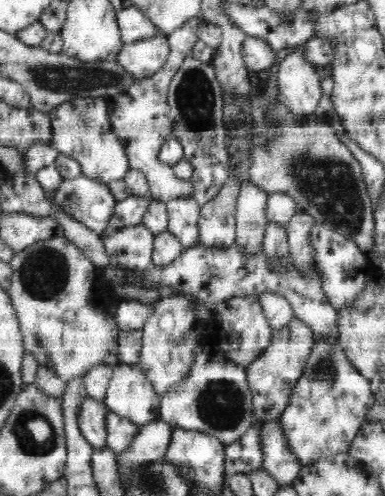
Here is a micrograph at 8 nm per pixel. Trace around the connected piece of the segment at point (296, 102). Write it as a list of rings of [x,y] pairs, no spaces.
[[[297,45],[277,65],[279,98],[291,114],[309,118],[318,113],[322,97],[319,75],[304,59],[304,46]]]

